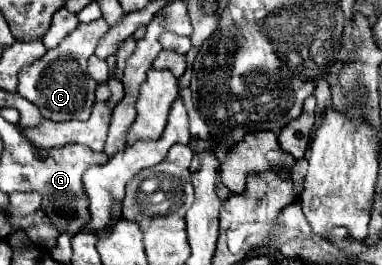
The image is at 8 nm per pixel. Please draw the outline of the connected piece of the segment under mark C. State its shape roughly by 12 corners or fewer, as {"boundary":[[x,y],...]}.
{"boundary":[[79,23],[19,73],[17,93],[51,121],[87,121],[87,59],[109,31]]}

